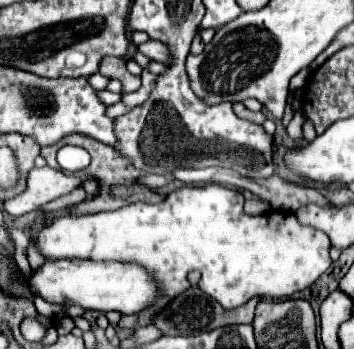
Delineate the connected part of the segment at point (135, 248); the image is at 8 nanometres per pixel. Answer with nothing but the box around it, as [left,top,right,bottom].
[35,184,329,308]

